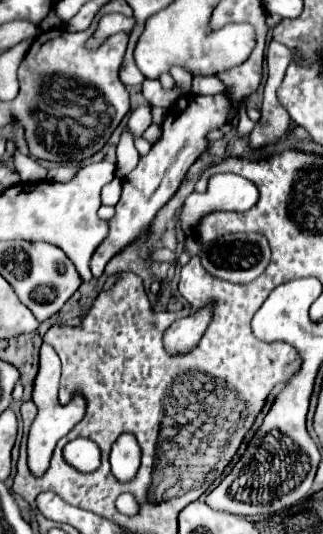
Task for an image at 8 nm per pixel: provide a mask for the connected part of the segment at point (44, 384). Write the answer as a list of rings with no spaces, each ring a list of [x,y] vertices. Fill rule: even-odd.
[[[43,344],[41,346],[41,362],[39,362],[39,374],[35,378],[35,388],[33,388],[33,402],[37,404],[37,418],[31,426],[31,432],[29,432],[29,444],[27,444],[27,452],[29,452],[29,470],[39,476],[47,470],[49,466],[49,460],[51,460],[51,454],[53,454],[53,448],[55,444],[59,442],[59,438],[63,438],[79,420],[82,420],[87,408],[87,400],[83,398],[81,392],[75,392],[71,402],[65,404],[65,408],[59,404],[58,390],[61,377],[61,361],[57,352],[49,346],[49,344]]]

